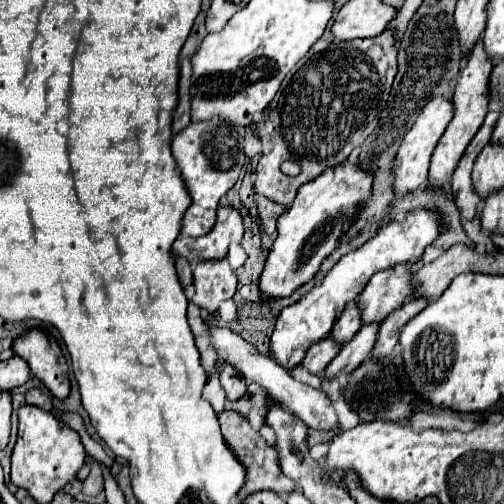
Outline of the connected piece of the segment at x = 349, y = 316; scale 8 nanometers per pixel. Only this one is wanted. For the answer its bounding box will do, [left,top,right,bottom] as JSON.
[331,305,361,345]

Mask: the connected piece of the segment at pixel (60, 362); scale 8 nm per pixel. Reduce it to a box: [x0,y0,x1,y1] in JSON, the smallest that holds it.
[11,329,69,399]

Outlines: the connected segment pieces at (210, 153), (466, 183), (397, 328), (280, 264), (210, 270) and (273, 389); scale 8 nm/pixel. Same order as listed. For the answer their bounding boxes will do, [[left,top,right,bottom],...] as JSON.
[[173,119,245,237],[451,111,501,219],[371,299,427,359],[259,161,371,297],[193,259,237,313],[207,325,337,429]]

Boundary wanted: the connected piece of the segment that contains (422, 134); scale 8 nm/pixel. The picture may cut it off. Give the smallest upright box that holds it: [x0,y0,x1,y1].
[393,97,453,197]

